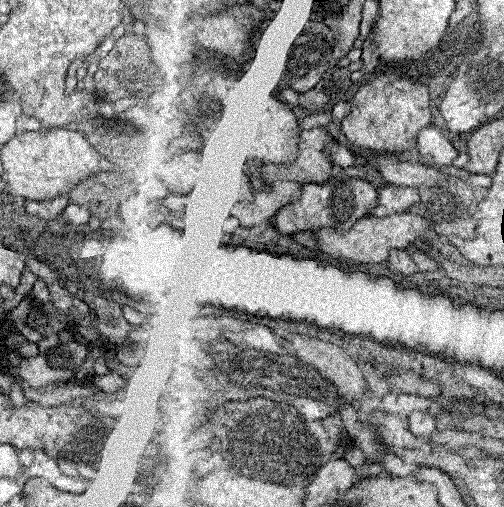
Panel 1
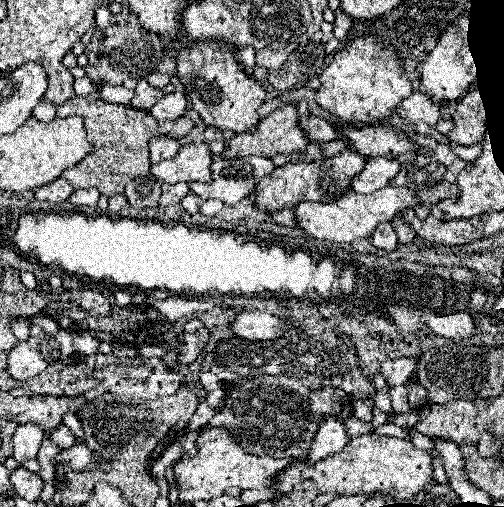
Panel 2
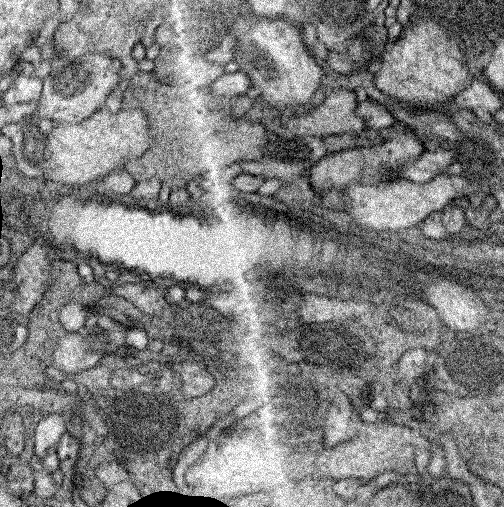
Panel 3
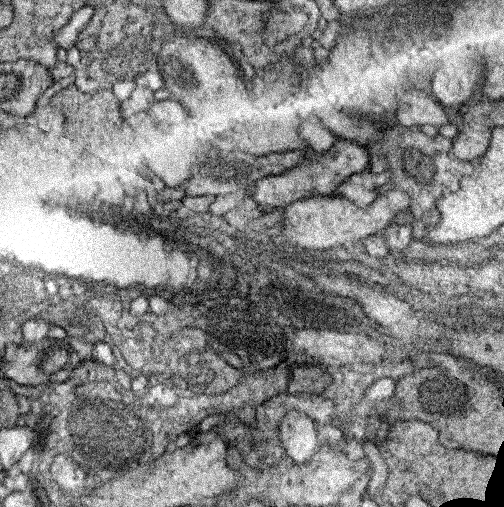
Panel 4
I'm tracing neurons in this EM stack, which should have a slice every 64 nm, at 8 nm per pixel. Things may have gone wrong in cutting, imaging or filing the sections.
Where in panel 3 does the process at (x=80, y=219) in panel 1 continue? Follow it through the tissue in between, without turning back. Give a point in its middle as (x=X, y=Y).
(x=149, y=189)

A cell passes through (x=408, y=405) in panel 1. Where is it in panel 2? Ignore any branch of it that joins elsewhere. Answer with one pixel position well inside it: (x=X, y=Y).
(x=398, y=371)

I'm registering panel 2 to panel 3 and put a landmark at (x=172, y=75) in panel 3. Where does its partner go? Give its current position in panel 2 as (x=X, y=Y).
(x=102, y=79)

